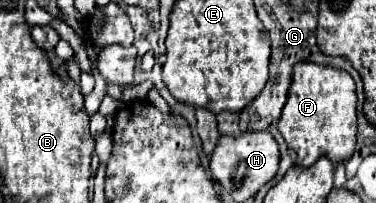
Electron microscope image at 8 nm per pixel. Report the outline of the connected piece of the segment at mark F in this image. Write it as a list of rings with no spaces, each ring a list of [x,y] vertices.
[[[307,61],[295,63],[279,131],[297,153],[297,165],[301,167],[313,165],[319,155],[327,155],[333,163],[349,159],[357,137],[357,93],[353,77],[339,67],[321,67]]]

